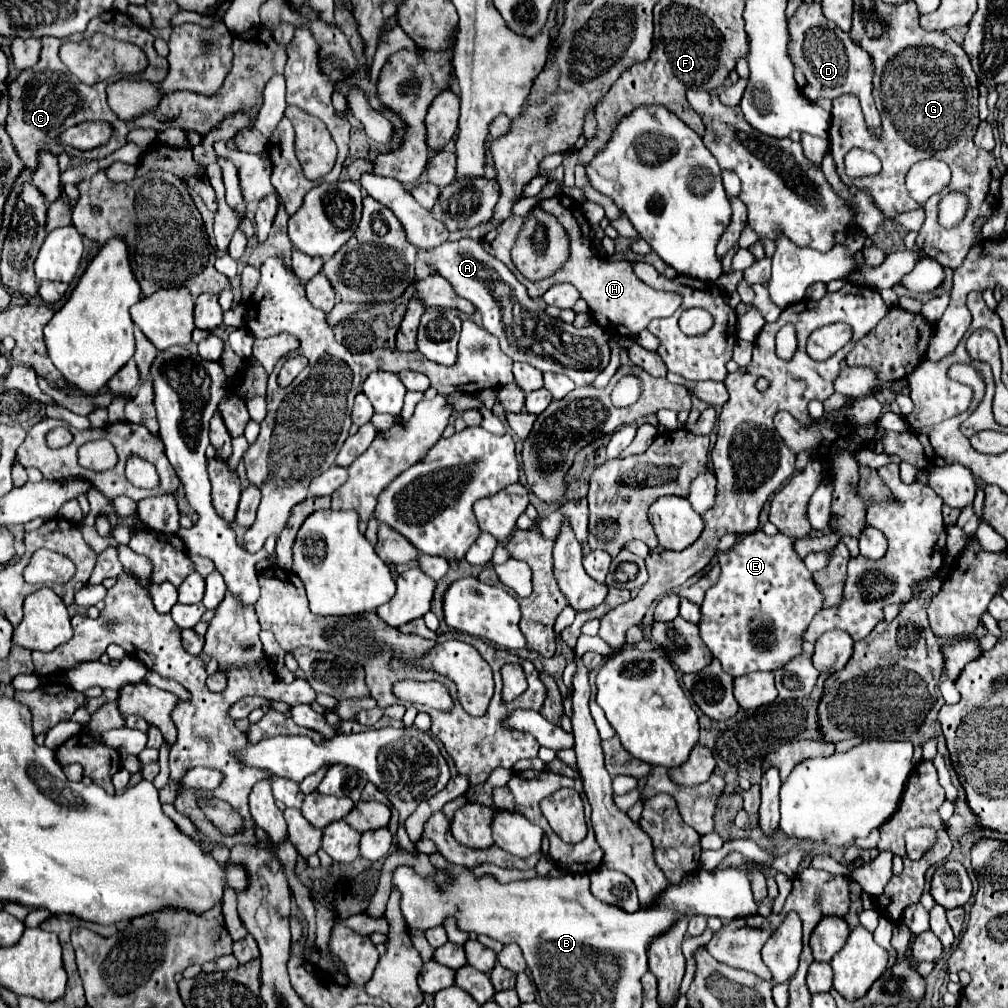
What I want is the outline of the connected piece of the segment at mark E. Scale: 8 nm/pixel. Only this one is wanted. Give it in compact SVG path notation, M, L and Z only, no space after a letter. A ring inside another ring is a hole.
M756 530L752 534L740 536L728 552L718 556L722 574L718 582L706 592L706 598L700 606L700 636L710 648L712 656L720 660L722 668L730 676L744 676L758 670L774 672L794 656L802 654L802 634L812 622L814 614L822 610L824 600L822 592L818 592L818 586L814 584L812 572L796 556L792 542L794 540L784 534L766 536L762 530Z

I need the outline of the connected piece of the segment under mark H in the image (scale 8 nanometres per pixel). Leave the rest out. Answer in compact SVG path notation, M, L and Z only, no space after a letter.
M558 194L550 200L538 200L536 208L542 208L544 212L552 214L566 228L566 234L568 234L568 240L570 240L570 258L566 260L562 270L554 272L550 278L530 282L512 264L510 250L518 240L522 224L530 218L530 212L526 216L510 216L508 220L504 220L502 226L496 230L498 236L490 242L490 254L496 256L498 260L502 260L516 274L516 278L528 288L528 294L532 296L532 300L540 298L554 284L560 284L560 282L574 284L578 288L580 296L588 302L590 314L596 320L596 324L602 326L608 334L618 334L618 336L628 336L628 338L632 338L640 330L644 330L650 324L650 320L672 316L678 310L682 298L678 294L672 294L672 292L656 292L654 288L650 288L648 284L638 280L638 276L634 274L630 262L606 262L604 258L594 258L592 240L588 238L590 236L590 226L588 226L588 220L582 216L582 210L580 210L576 200L570 200L570 196Z

